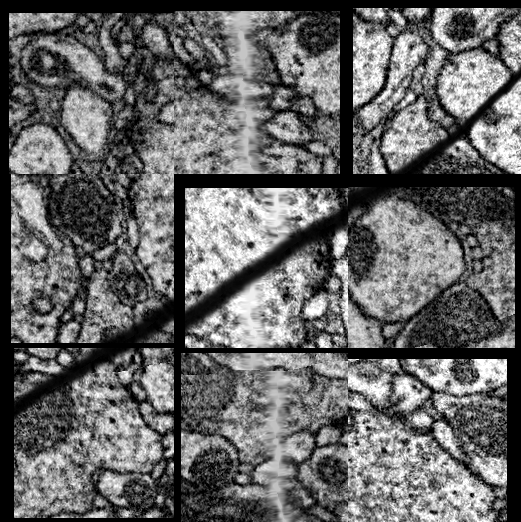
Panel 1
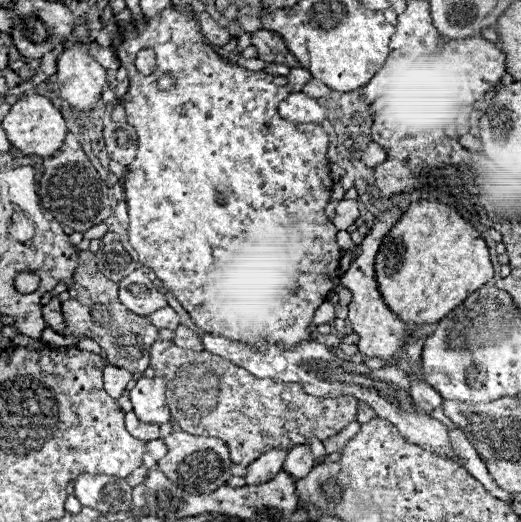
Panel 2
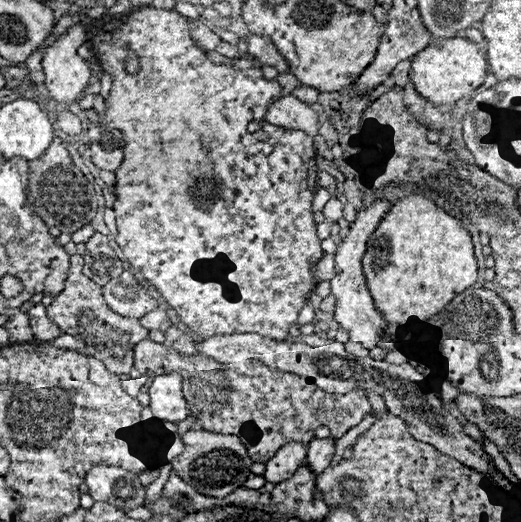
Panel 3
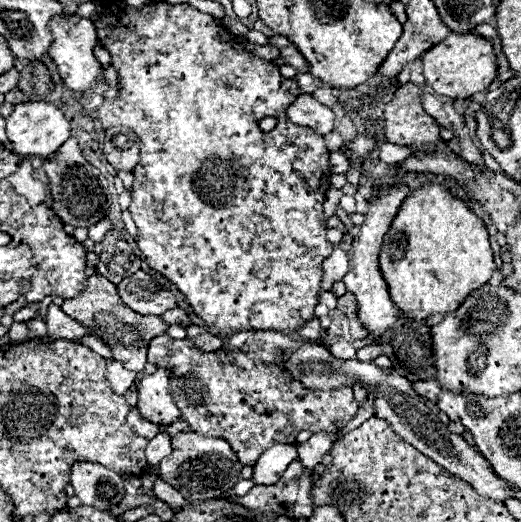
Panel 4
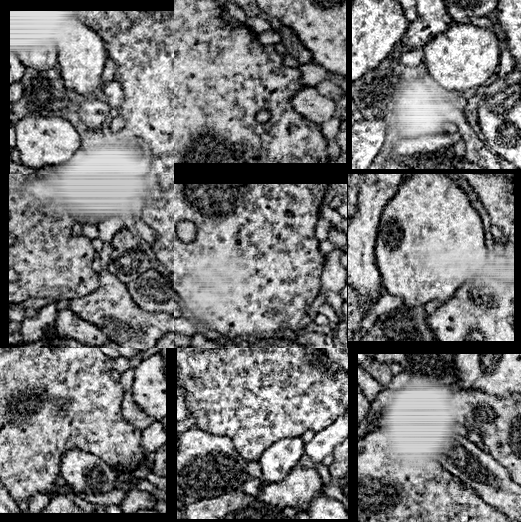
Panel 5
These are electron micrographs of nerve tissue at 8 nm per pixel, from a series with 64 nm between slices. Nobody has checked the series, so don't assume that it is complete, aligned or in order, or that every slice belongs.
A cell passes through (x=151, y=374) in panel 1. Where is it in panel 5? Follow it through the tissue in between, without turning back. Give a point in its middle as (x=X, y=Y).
(x=152, y=393)

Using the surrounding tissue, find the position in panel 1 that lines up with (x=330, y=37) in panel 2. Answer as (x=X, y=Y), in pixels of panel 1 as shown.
(x=320, y=55)

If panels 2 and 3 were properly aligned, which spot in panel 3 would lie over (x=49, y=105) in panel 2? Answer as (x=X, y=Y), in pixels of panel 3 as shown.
(x=34, y=107)

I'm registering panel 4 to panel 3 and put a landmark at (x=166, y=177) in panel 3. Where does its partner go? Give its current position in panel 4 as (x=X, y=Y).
(x=181, y=175)

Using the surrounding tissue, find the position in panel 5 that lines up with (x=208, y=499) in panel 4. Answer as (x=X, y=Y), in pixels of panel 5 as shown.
(x=211, y=496)

